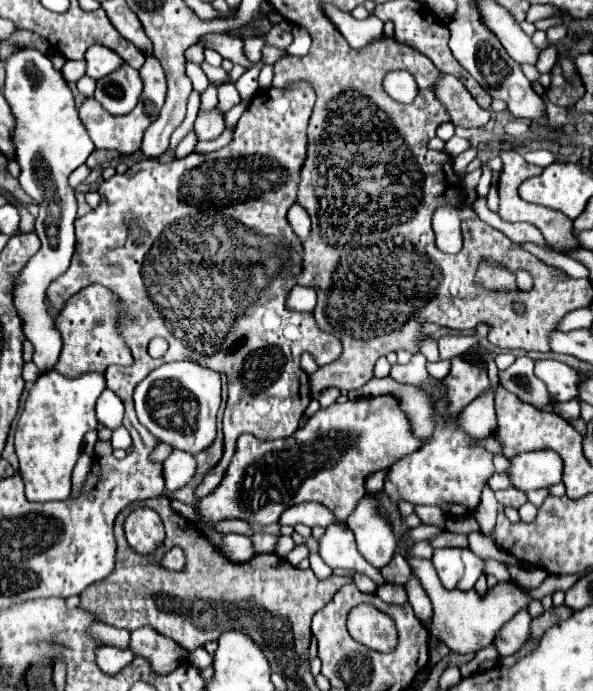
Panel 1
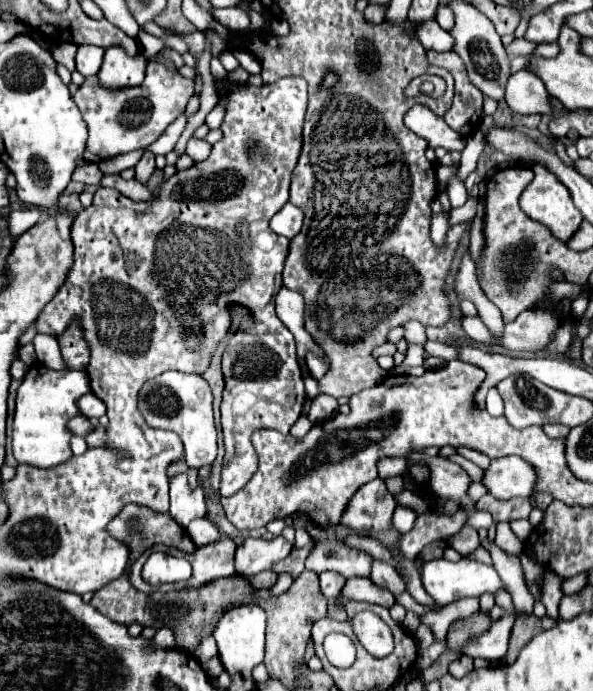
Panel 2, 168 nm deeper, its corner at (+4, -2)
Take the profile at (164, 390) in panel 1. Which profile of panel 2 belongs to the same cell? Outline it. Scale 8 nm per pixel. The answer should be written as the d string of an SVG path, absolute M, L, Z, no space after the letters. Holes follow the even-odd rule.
M168 370L144 384L138 394L138 410L146 424L160 430L176 432L184 444L190 468L210 466L216 458L216 426L212 414L212 388L200 374Z

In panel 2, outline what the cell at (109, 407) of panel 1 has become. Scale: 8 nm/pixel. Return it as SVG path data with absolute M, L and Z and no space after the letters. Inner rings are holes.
M86 394L78 400L78 406L80 406L80 412L82 414L88 414L88 418L100 418L106 414L106 404L96 396L96 394Z

